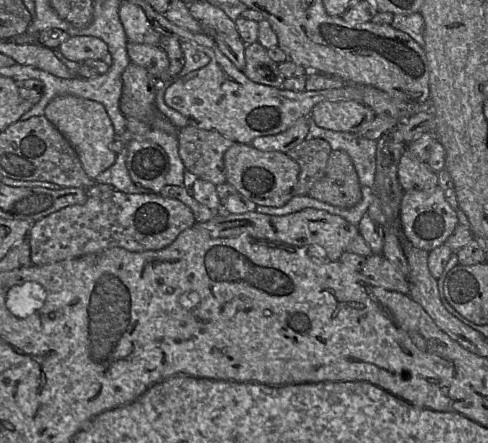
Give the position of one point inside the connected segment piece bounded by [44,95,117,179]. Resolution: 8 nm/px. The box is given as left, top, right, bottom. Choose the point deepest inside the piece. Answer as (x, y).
(85, 123)

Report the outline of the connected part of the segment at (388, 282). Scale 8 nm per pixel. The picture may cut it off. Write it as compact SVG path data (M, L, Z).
M372 254L367 257L360 272L372 286L409 294L408 278L383 254Z

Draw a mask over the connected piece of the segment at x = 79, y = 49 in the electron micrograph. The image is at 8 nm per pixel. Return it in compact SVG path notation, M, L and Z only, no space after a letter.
M70 36L59 47L65 58L82 63L85 60L104 60L108 55L108 46L94 36Z

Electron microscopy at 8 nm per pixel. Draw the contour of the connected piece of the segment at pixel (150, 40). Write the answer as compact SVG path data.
M122 1L119 6L119 18L128 41L159 46L161 34L153 28L141 7Z

